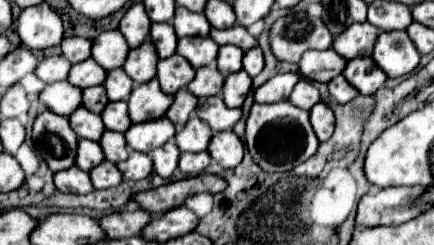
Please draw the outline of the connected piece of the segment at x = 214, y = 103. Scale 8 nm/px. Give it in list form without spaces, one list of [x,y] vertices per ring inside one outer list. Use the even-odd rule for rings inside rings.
[[[209,96],[199,100],[195,114],[207,122],[213,132],[221,132],[233,128],[233,124],[241,118],[241,108],[227,108],[221,96]]]

